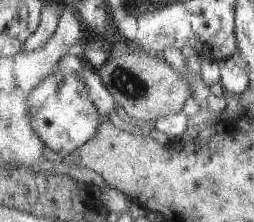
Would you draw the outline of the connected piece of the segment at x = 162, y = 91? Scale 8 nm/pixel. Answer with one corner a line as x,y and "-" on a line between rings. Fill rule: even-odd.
145,50
127,51
119,57
111,58
97,71
106,88
116,99
118,106
133,121
158,121
160,117
179,114
183,111
183,103
191,97
189,83
171,69
171,65
160,55
152,55
-
171,101
181,105
171,105

